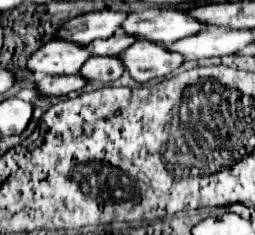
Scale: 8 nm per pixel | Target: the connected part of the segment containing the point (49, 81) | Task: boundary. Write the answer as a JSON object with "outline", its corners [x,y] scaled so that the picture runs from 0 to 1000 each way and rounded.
{"outline":[[[282,315],[282,323],[165,323],[141,340],[141,383],[157,409],[267,409],[275,391],[290,383],[314,383],[329,374],[345,349],[306,323],[306,315]]]}

